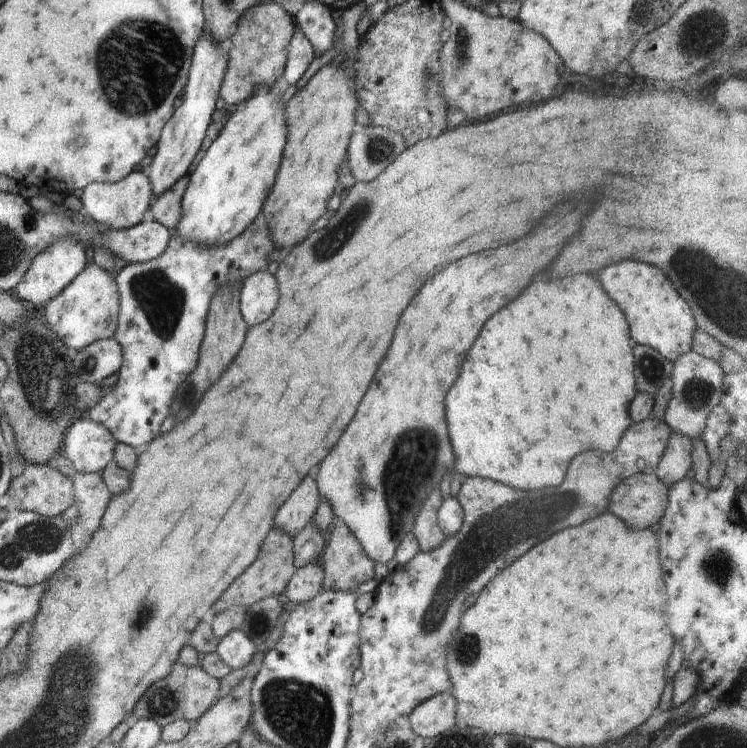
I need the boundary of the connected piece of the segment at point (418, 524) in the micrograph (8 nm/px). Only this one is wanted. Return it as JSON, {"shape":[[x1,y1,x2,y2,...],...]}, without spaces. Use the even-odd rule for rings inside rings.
{"shape":[[435,487,423,501,411,532,419,543,421,552,435,550,447,538,437,524,437,512,443,502,441,490]]}

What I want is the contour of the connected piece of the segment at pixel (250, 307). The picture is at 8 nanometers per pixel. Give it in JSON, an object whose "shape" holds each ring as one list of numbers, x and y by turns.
{"shape":[[257,271,241,284,239,310,248,326,270,318,278,300,275,276,268,271]]}

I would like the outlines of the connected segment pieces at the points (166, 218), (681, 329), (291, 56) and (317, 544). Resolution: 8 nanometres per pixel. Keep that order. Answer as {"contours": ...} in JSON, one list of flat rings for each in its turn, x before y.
{"contours":[[[188,174,179,179,172,188,166,190,160,197,152,200,149,209,149,217,164,224,168,229,174,231,177,223,181,219,180,202,184,195]],[[624,260,600,270,598,278,606,294,624,312,630,324,630,334,638,344,650,346,672,362,678,356,691,352,691,343,698,330,694,316,690,306,678,296,678,292,672,288,670,280,660,268,654,268,644,262]],[[298,28,291,37,288,53,283,76,290,85,296,85,316,57,306,36]],[[313,519,298,535,293,538,294,567,311,564,322,554,327,544,327,536,323,534]]]}

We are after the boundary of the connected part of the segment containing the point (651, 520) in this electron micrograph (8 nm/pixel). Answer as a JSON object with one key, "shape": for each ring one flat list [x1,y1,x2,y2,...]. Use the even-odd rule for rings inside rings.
{"shape":[[654,474,630,476,625,484,618,484,609,497,606,512,617,517,633,530,648,529,658,523,667,506,667,486]]}

